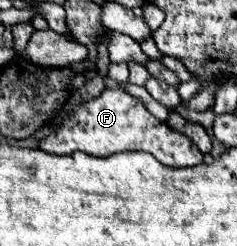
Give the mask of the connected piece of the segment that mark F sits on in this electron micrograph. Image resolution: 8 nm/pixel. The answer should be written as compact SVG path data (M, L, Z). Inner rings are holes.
M103 89L97 97L75 105L69 111L69 117L55 121L55 125L55 131L39 141L41 151L55 155L83 151L93 157L109 157L121 151L147 151L169 167L199 165L203 161L203 153L191 143L191 139L171 129L165 121L155 119L139 99L127 95L121 89Z

